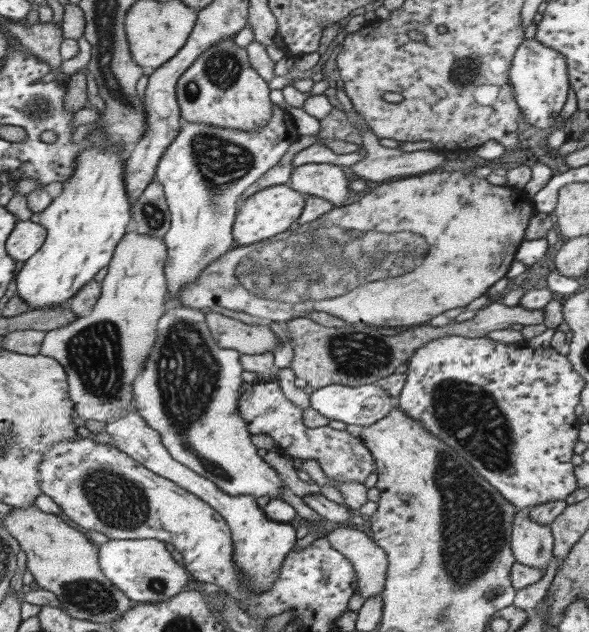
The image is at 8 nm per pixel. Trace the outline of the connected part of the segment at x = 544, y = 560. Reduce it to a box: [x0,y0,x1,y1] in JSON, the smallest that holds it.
[510,510,553,570]

